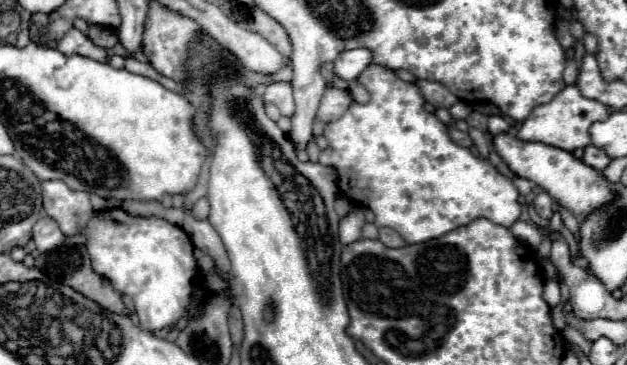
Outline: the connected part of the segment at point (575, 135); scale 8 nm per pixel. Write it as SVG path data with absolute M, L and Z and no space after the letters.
M573 84L573 86L567 86L565 90L561 90L551 102L537 106L531 112L531 116L521 124L517 138L525 140L525 142L543 142L543 144L573 152L577 148L585 148L591 144L589 126L593 122L605 120L607 116L609 116L609 112L607 112L605 104L591 100L591 98L585 98L581 94L581 90L577 90L577 86Z

